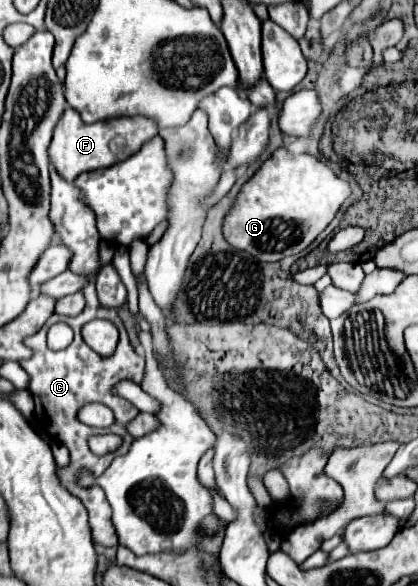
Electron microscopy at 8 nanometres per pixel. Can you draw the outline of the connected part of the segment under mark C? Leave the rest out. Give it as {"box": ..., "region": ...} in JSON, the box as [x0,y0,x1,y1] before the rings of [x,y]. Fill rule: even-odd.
{"box":[21,280,145,546],"region":[[[91,280],[91,282],[85,286],[83,294],[85,294],[87,304],[85,304],[85,310],[83,310],[77,318],[53,314],[53,316],[47,320],[47,324],[45,324],[37,334],[33,334],[33,336],[29,336],[29,338],[25,340],[25,344],[33,350],[33,356],[31,356],[29,360],[23,360],[21,366],[23,366],[23,370],[31,376],[29,392],[31,392],[33,400],[35,400],[35,420],[37,420],[37,424],[39,424],[43,430],[47,430],[47,434],[55,436],[57,442],[65,444],[65,446],[69,448],[69,452],[71,452],[71,464],[69,464],[67,468],[63,468],[63,470],[57,470],[57,476],[59,476],[61,484],[63,484],[73,496],[77,496],[77,498],[85,504],[85,508],[87,508],[87,512],[89,512],[89,524],[91,524],[91,530],[93,530],[93,540],[95,540],[95,544],[101,544],[101,546],[117,546],[117,544],[119,544],[119,542],[117,542],[117,534],[115,534],[115,528],[113,528],[113,524],[111,524],[111,506],[109,506],[109,502],[107,502],[107,498],[105,498],[103,488],[101,488],[99,484],[93,484],[91,488],[83,488],[83,486],[77,482],[77,476],[79,476],[83,470],[87,470],[87,472],[91,472],[95,478],[99,478],[99,476],[105,472],[105,468],[113,462],[115,456],[121,456],[121,454],[125,454],[125,452],[129,450],[133,438],[127,434],[125,424],[131,422],[131,420],[139,414],[139,410],[137,410],[133,404],[129,404],[127,400],[113,396],[113,394],[111,394],[111,388],[113,388],[119,380],[123,380],[123,378],[129,378],[129,380],[141,384],[141,380],[143,380],[143,368],[145,368],[145,358],[139,356],[139,354],[131,348],[129,338],[127,338],[127,332],[125,332],[123,322],[121,322],[121,318],[117,316],[117,312],[115,312],[115,310],[109,310],[109,308],[103,308],[103,306],[99,304],[97,294],[95,294],[95,280]],[[95,318],[111,320],[111,322],[117,326],[117,330],[119,330],[119,344],[117,344],[115,352],[113,352],[109,358],[103,358],[103,356],[99,356],[97,352],[93,352],[93,350],[83,342],[83,338],[81,338],[81,326],[83,326],[85,322],[89,322],[89,320],[95,320]],[[55,322],[65,322],[65,324],[69,324],[69,326],[73,328],[73,332],[75,332],[73,342],[71,342],[65,350],[59,350],[59,352],[53,352],[53,350],[47,348],[47,330],[49,330],[49,326],[53,326]],[[91,402],[105,404],[105,406],[109,406],[109,408],[113,410],[113,414],[115,414],[115,424],[113,424],[111,428],[91,428],[91,426],[79,422],[77,412],[79,412],[85,404],[91,404]],[[93,434],[117,434],[117,436],[123,438],[123,444],[121,444],[115,452],[109,452],[109,454],[103,454],[103,456],[95,456],[95,454],[89,450],[89,446],[87,446],[87,438],[93,436]]]}

